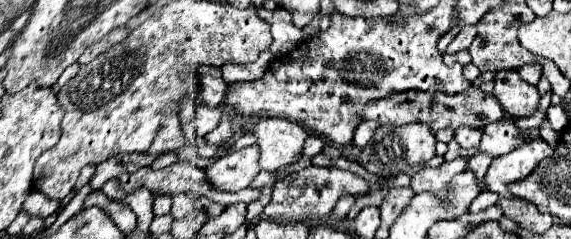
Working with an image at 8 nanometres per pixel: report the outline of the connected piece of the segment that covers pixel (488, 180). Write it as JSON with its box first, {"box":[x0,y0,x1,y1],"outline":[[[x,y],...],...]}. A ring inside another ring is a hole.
{"box":[485,141,553,195],"outline":[[[527,141],[513,149],[507,155],[495,157],[485,173],[485,187],[487,191],[505,195],[509,193],[507,185],[513,181],[521,181],[535,171],[535,167],[545,159],[551,157],[553,149],[545,141]]]}

